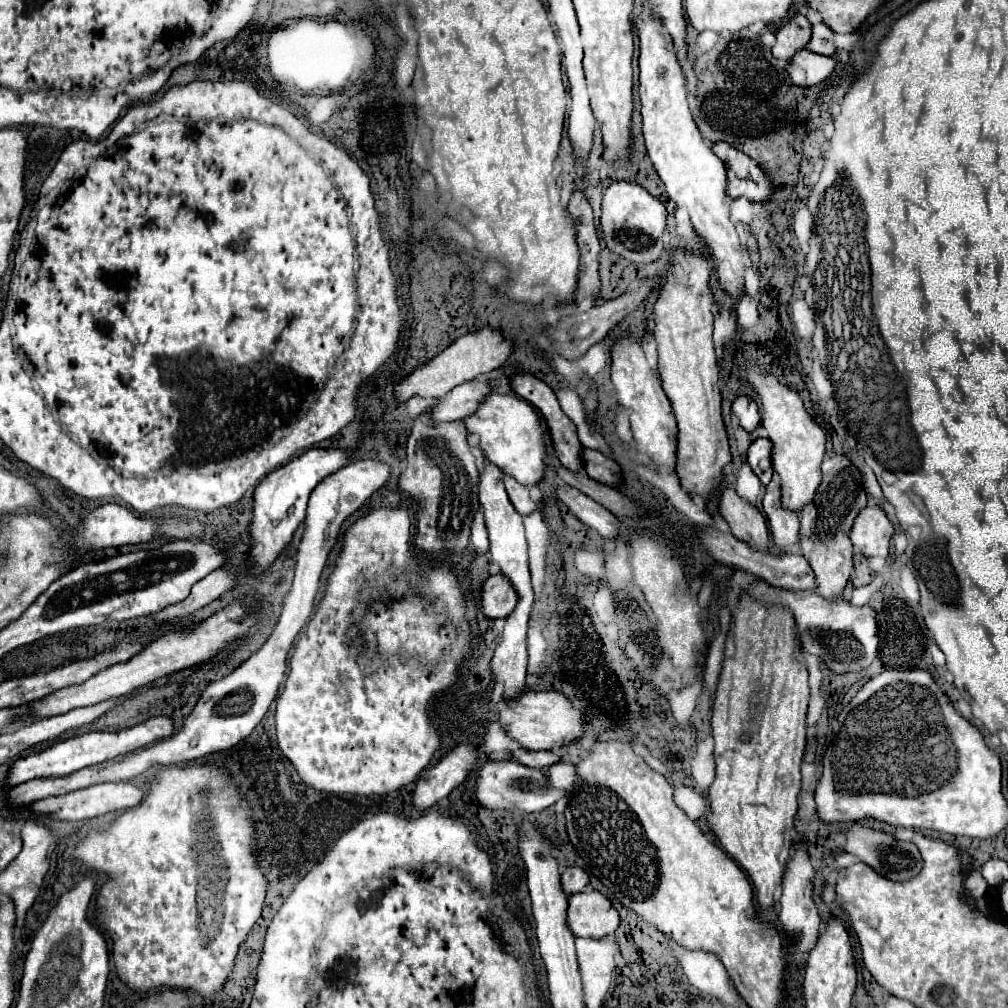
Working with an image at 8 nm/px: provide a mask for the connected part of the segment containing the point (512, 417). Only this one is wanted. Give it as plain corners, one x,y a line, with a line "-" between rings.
491,393
477,413
473,413
469,419
465,419
467,431
479,435
479,445
483,455
495,463
503,473
503,483
507,487
507,495
515,509
521,515
531,515
539,503
529,497
529,489
525,485
537,485
543,479
545,473
545,457
547,457
547,445
545,445
545,433
539,423
539,415
531,403
517,395
499,395

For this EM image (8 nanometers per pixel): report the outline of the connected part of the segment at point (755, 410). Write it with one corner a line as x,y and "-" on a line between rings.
737,397
735,401
733,401
733,411
735,411
735,415
739,417
739,423
741,423
741,427
747,431
747,433
751,433
757,425
759,425
759,419
761,419
761,415
759,415
759,407
757,407
757,403
753,401
753,399
749,399
749,397

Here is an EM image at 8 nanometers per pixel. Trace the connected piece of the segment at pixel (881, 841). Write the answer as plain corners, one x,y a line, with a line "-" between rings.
853,825
851,829
847,829
845,837
847,837
847,843
845,843
843,849
847,853
857,855
859,861
867,863
869,867
873,867
879,875
885,875
887,879
905,881
905,879
911,879
913,875
917,875
921,871
921,855
919,855
919,849
913,843
899,841
889,833
867,829
867,827
861,827
861,825

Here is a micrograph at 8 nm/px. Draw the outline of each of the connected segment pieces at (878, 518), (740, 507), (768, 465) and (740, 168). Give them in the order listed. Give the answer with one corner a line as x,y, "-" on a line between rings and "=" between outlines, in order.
879,505
865,507
853,523
851,543
867,557
887,557
895,529
=
733,487
723,489
719,509
723,519
729,523
731,533
739,541
745,541
747,545
759,551
767,551
769,533
767,533
765,517
753,505
741,501
741,497
=
755,439
747,453
747,463
751,465
753,473
761,479
763,485
767,485
773,475
771,449
773,449
773,443
769,439
=
715,143
711,149
725,163
729,175
729,197
769,201
773,195
773,181
755,159
727,143

